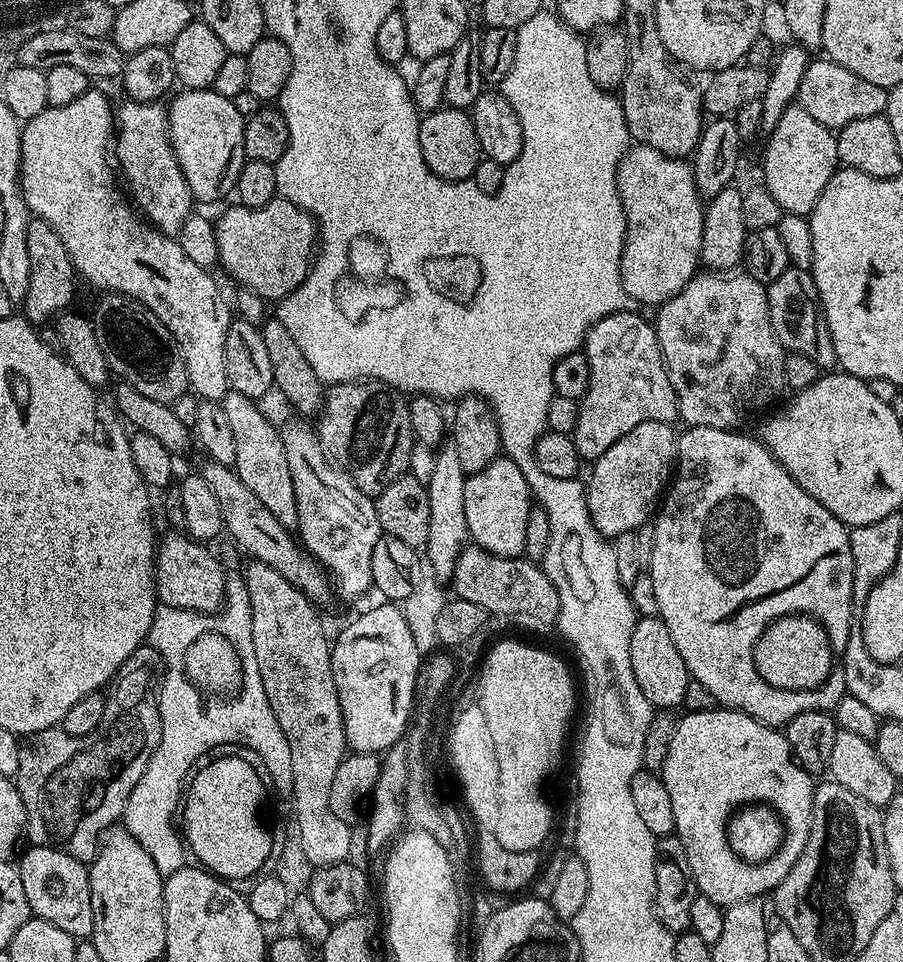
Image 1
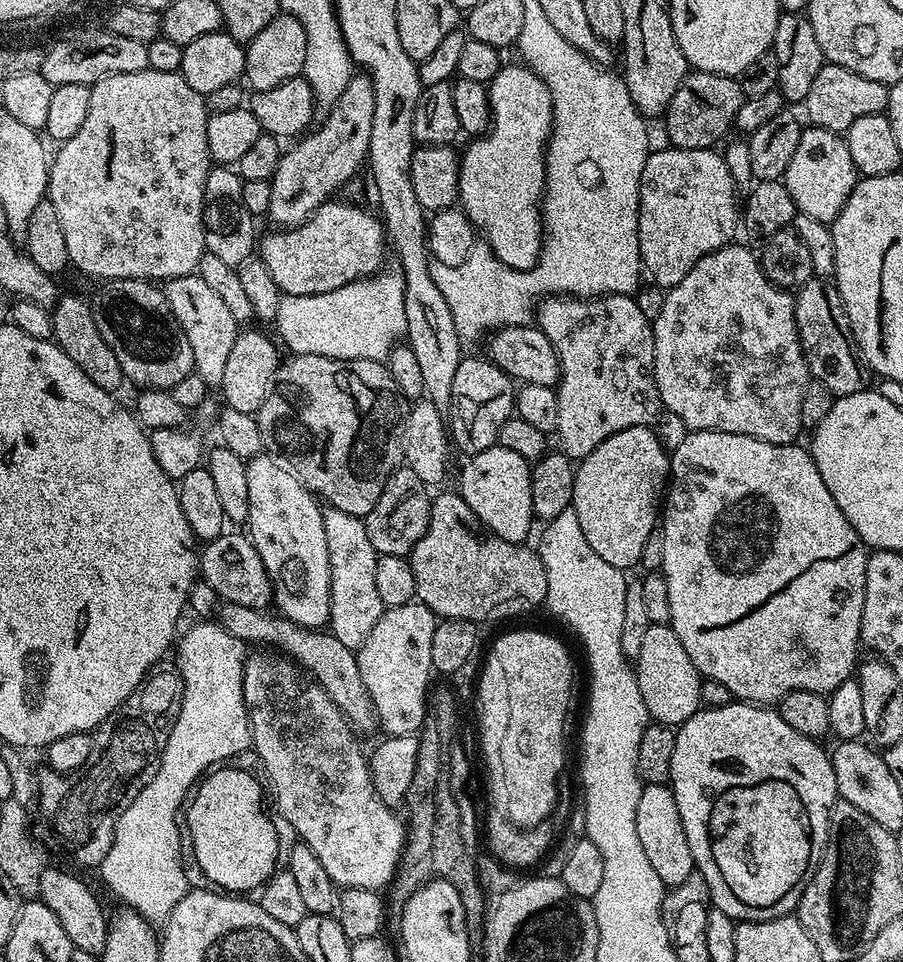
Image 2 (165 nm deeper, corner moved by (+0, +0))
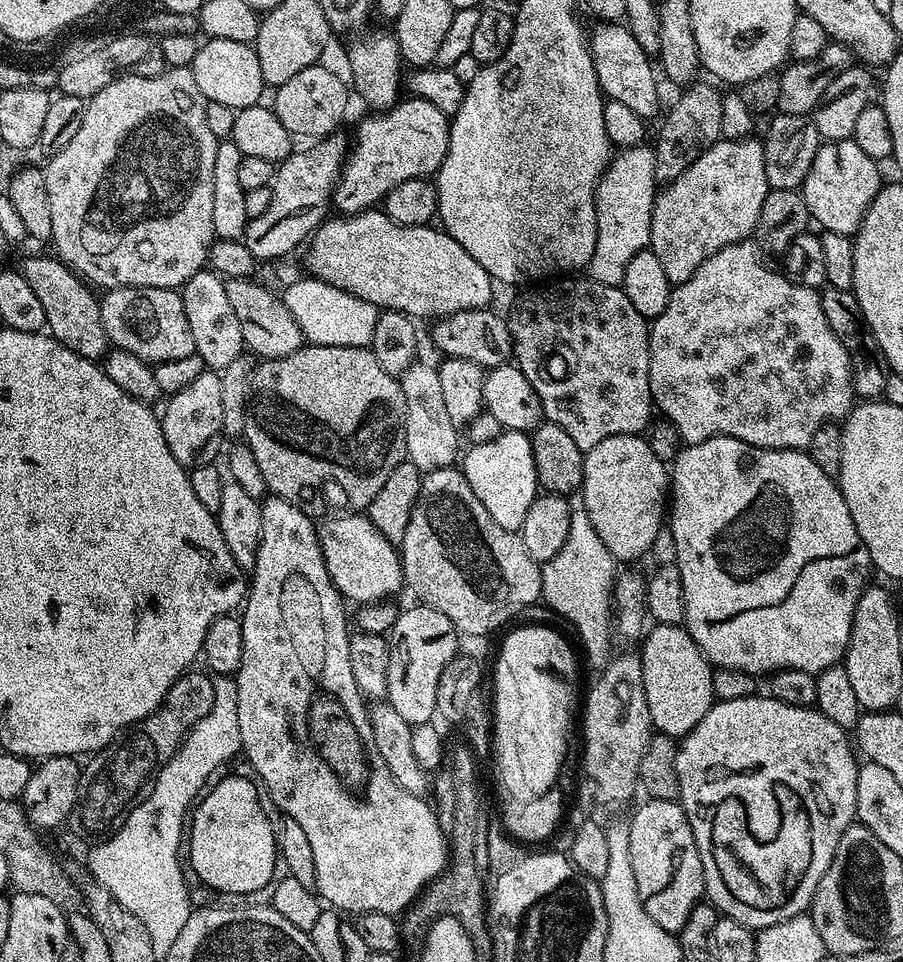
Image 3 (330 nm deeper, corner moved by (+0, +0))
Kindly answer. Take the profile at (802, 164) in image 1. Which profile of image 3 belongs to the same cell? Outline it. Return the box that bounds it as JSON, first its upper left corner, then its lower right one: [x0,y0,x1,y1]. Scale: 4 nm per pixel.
[802,139,881,237]

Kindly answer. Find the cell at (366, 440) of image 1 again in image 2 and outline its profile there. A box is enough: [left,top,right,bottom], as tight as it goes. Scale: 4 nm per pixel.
[254,354,406,517]

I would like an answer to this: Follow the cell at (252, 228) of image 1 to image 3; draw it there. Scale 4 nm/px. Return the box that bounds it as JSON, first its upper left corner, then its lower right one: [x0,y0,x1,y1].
[307,210,494,318]

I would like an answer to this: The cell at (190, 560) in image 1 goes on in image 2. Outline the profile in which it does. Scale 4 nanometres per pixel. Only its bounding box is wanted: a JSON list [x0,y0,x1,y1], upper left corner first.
[218,602,377,733]

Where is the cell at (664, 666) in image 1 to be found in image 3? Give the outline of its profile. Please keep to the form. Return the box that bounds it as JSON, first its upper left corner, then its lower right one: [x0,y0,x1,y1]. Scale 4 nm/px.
[639,624,714,738]

